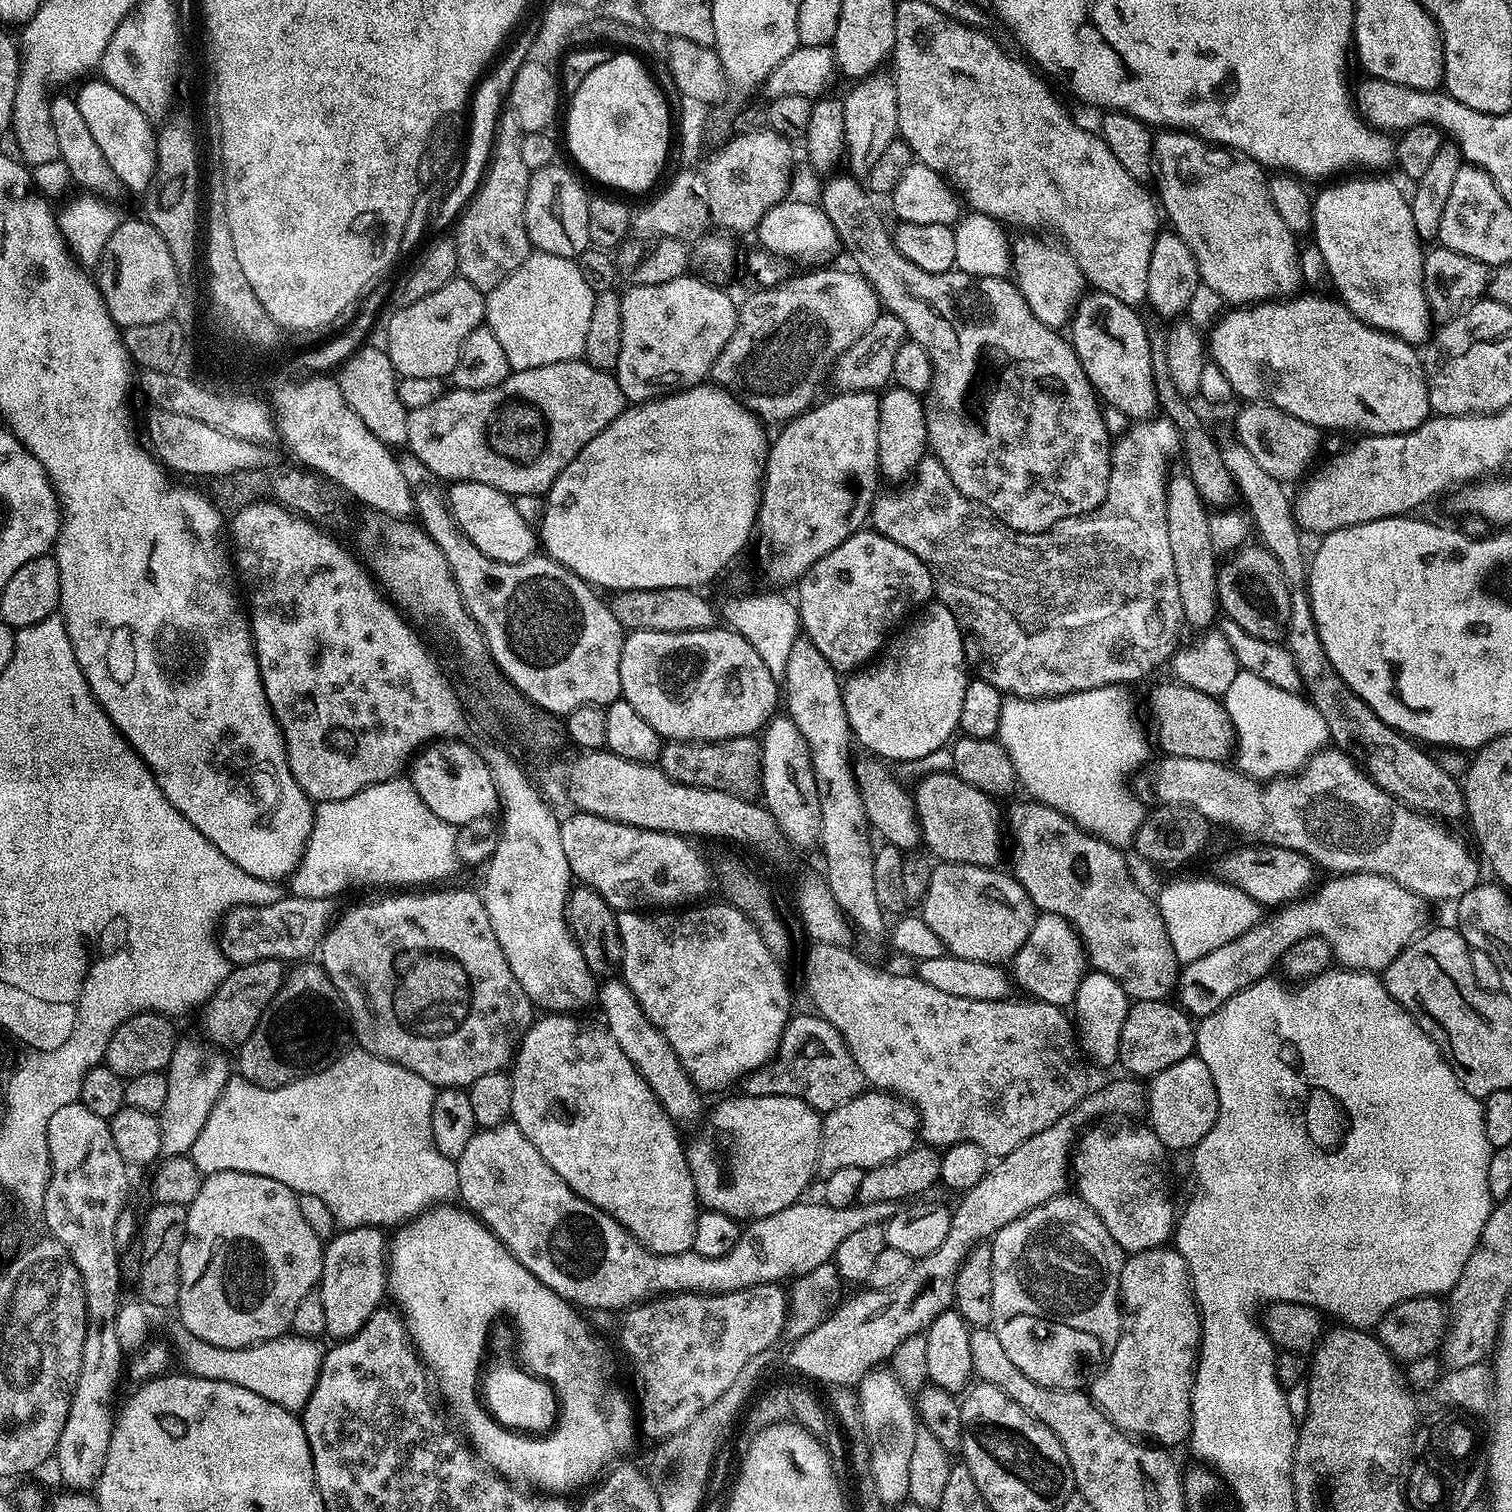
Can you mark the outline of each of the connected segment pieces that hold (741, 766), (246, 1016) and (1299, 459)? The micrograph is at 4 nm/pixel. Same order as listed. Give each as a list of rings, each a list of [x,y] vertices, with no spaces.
[[[756,736],[725,740],[670,740],[661,747],[658,767],[671,780],[748,798],[753,795],[751,792],[760,792],[760,740]]]
[[[259,960],[233,967],[228,977],[216,987],[216,993],[206,1006],[208,1010],[204,1018],[208,1022],[209,1032],[214,1036],[212,1038],[222,1046],[244,1044],[284,985],[285,977],[286,964],[283,960]]]
[[[1252,402],[1243,406],[1236,418],[1236,424],[1234,423],[1235,439],[1246,446],[1246,450],[1257,460],[1258,466],[1274,479],[1286,484],[1289,483],[1288,480],[1301,475],[1302,478],[1318,452],[1321,429],[1264,402]]]

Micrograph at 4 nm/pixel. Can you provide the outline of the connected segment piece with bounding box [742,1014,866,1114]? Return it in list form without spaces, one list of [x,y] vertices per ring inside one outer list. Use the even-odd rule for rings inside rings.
[[[793,1015],[780,1036],[780,1048],[768,1063],[743,1077],[743,1095],[796,1096],[821,1114],[832,1112],[865,1091],[866,1081],[842,1034],[821,1016]]]

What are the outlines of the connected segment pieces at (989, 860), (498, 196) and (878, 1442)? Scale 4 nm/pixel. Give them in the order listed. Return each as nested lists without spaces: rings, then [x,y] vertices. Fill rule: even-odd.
[[[953,771],[930,772],[919,778],[921,780],[917,782],[916,788],[914,787],[914,799],[923,847],[940,862],[977,864],[983,868],[995,865],[995,860],[1000,856],[1000,828],[1002,832],[1002,812],[1001,809],[1000,812],[996,809],[997,801],[982,790],[967,784]]]
[[[504,110],[499,116],[499,124],[496,125],[495,140],[492,144],[491,161],[484,173],[480,187],[471,196],[465,205],[455,225],[454,239],[458,250],[458,266],[456,271],[459,279],[470,282],[479,292],[485,294],[494,290],[504,281],[533,251],[532,243],[528,241],[526,234],[526,222],[524,211],[526,210],[526,194],[528,193],[528,167],[522,163],[522,138],[523,130],[518,126],[518,118],[511,110]]]
[[[880,1366],[867,1372],[858,1385],[858,1395],[866,1434],[871,1444],[871,1470],[877,1484],[878,1497],[886,1506],[899,1506],[908,1500],[910,1457],[914,1450],[918,1417],[909,1389],[901,1383],[895,1371],[885,1368]]]

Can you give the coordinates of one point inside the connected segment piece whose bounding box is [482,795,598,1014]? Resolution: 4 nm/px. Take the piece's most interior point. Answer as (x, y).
(526, 888)

